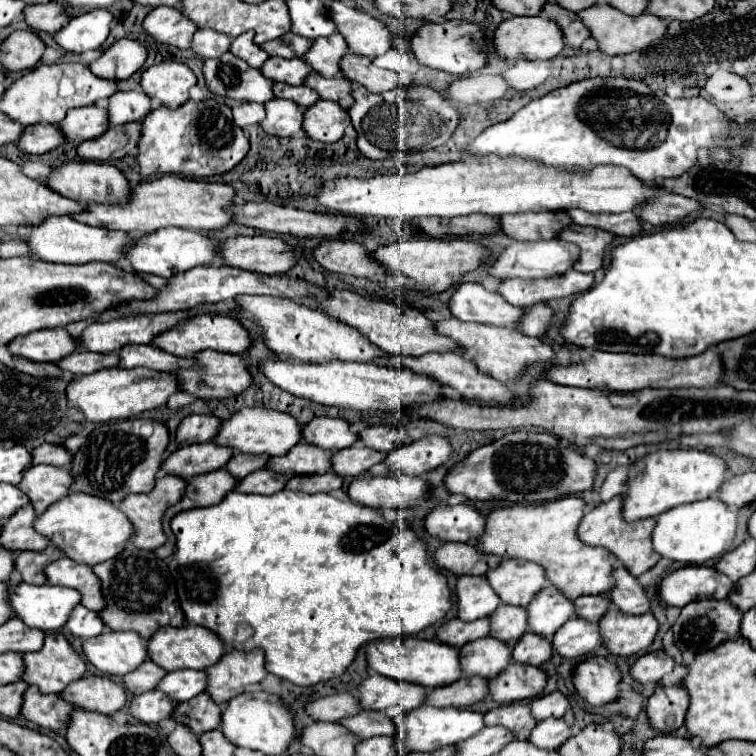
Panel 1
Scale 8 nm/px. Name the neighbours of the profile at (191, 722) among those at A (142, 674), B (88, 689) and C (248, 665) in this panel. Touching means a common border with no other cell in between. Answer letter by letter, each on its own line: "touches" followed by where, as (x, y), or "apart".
A: apart
B: apart
C: touches (212, 699)

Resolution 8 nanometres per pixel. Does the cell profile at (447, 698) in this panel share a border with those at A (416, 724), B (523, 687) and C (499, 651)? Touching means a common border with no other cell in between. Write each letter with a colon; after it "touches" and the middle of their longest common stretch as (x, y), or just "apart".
A: touches (445, 707)
B: touches (488, 689)
C: touches (477, 676)

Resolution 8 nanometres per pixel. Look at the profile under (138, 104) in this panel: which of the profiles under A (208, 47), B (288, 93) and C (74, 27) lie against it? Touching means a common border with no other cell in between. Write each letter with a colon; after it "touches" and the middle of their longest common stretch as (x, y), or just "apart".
A: apart
B: apart
C: apart

